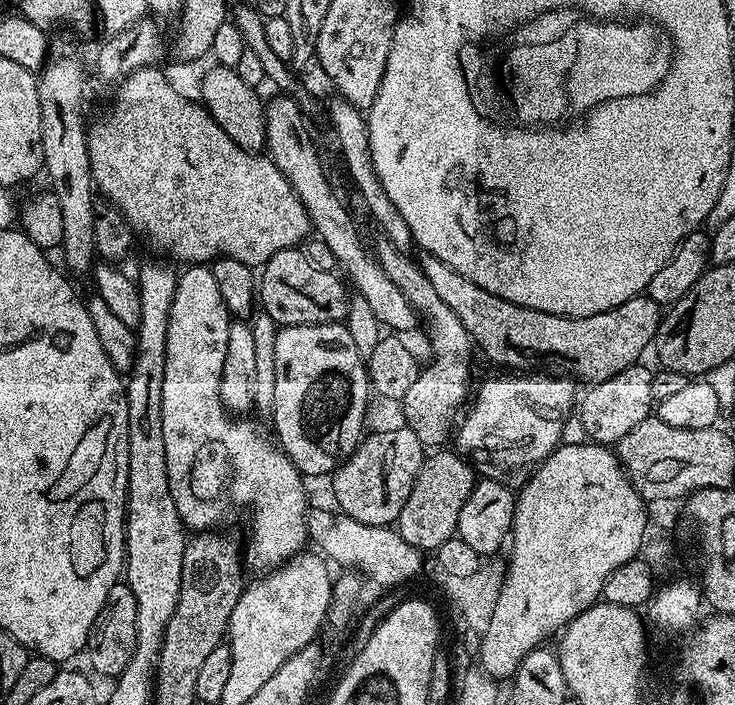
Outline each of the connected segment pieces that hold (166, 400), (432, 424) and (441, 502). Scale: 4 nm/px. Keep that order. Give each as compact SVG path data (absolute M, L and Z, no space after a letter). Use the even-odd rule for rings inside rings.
M188 266L179 273L176 288L173 291L173 302L169 310L169 326L166 327L166 370L162 378L162 438L166 446L166 474L170 482L170 494L174 498L174 506L178 506L178 514L182 518L185 529L193 533L202 533L209 530L220 530L223 524L232 524L245 512L248 515L248 548L246 544L246 564L253 568L256 574L264 574L269 570L280 567L293 556L301 555L305 551L304 544L309 543L308 538L308 492L304 489L305 477L294 466L292 459L283 448L274 443L273 437L264 433L264 428L252 418L233 418L228 409L224 407L220 397L220 379L222 378L222 362L226 362L226 342L228 341L228 325L230 313L226 302L223 301L222 291L214 280L211 267Z
M385 238L378 240L377 244L374 244L376 261L382 266L382 270L386 270L394 286L398 286L402 294L406 294L406 298L417 313L423 319L424 316L428 319L428 344L432 347L432 361L421 367L414 386L410 386L410 391L404 395L403 423L410 430L414 430L414 434L418 434L418 438L425 446L440 446L447 436L449 439L453 435L454 425L469 399L468 383L472 380L474 345L458 314L454 314L454 310L450 310L450 306L442 302L441 296L435 292L434 285L430 283L430 278L422 274L419 263L412 256L402 254L402 250L397 250L394 242Z
M444 450L433 451L436 453L433 456L431 453L425 459L422 470L418 470L414 490L410 490L410 498L406 498L406 506L402 506L402 514L395 523L400 536L406 538L410 546L421 550L434 550L456 535L458 514L462 514L462 506L466 506L466 498L470 498L478 479L473 465L461 453L440 451Z

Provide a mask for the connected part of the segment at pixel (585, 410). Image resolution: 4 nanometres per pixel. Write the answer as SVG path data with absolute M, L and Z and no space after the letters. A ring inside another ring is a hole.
M643 363L632 364L626 370L614 374L614 378L606 378L601 384L591 385L588 393L583 393L578 404L578 416L580 412L580 424L589 441L615 446L620 443L638 422L642 422L647 416L653 415L654 401L652 398L653 369L643 368Z

